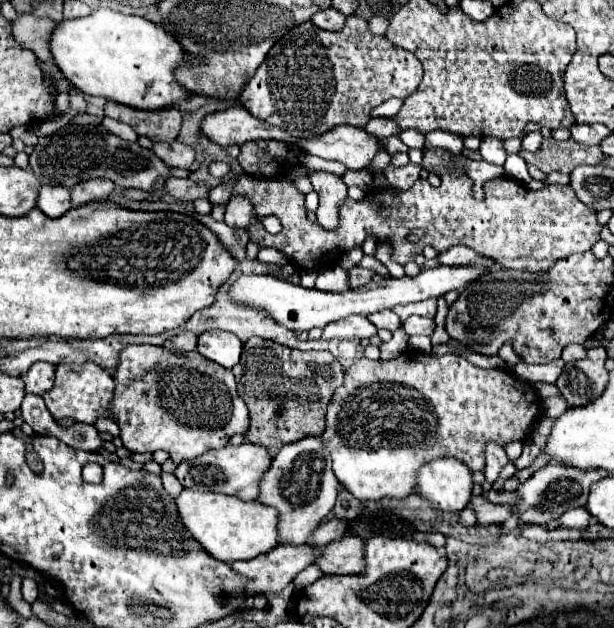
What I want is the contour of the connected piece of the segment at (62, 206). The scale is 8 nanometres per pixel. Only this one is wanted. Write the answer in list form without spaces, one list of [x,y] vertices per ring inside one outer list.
[[[42,186],[40,196],[38,196],[38,208],[50,218],[60,218],[62,214],[66,214],[72,208],[72,204],[70,204],[70,188]]]

